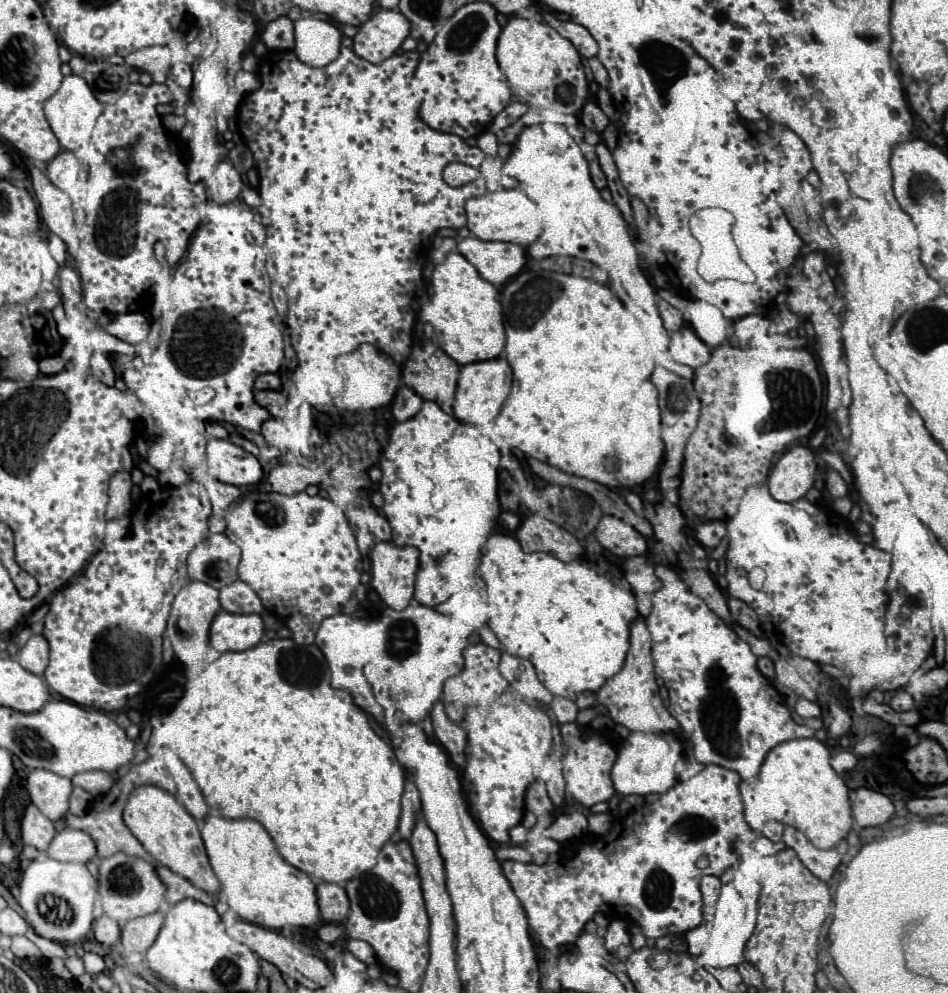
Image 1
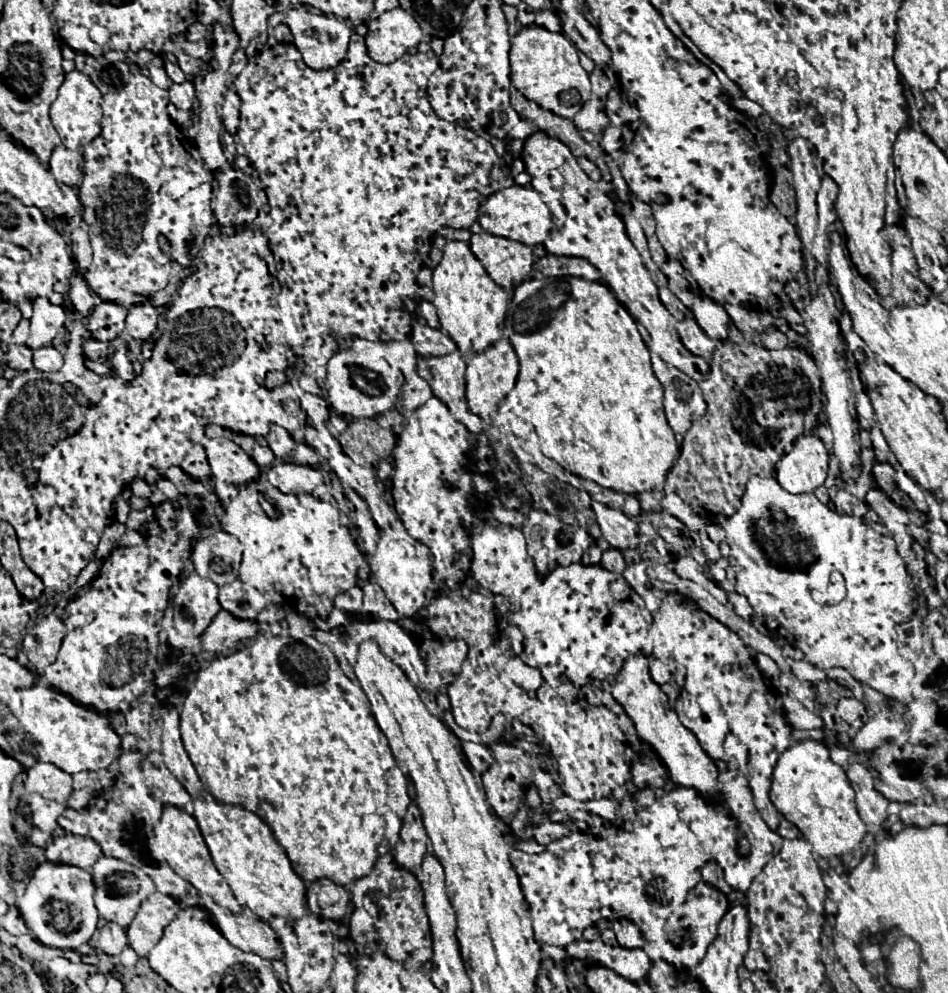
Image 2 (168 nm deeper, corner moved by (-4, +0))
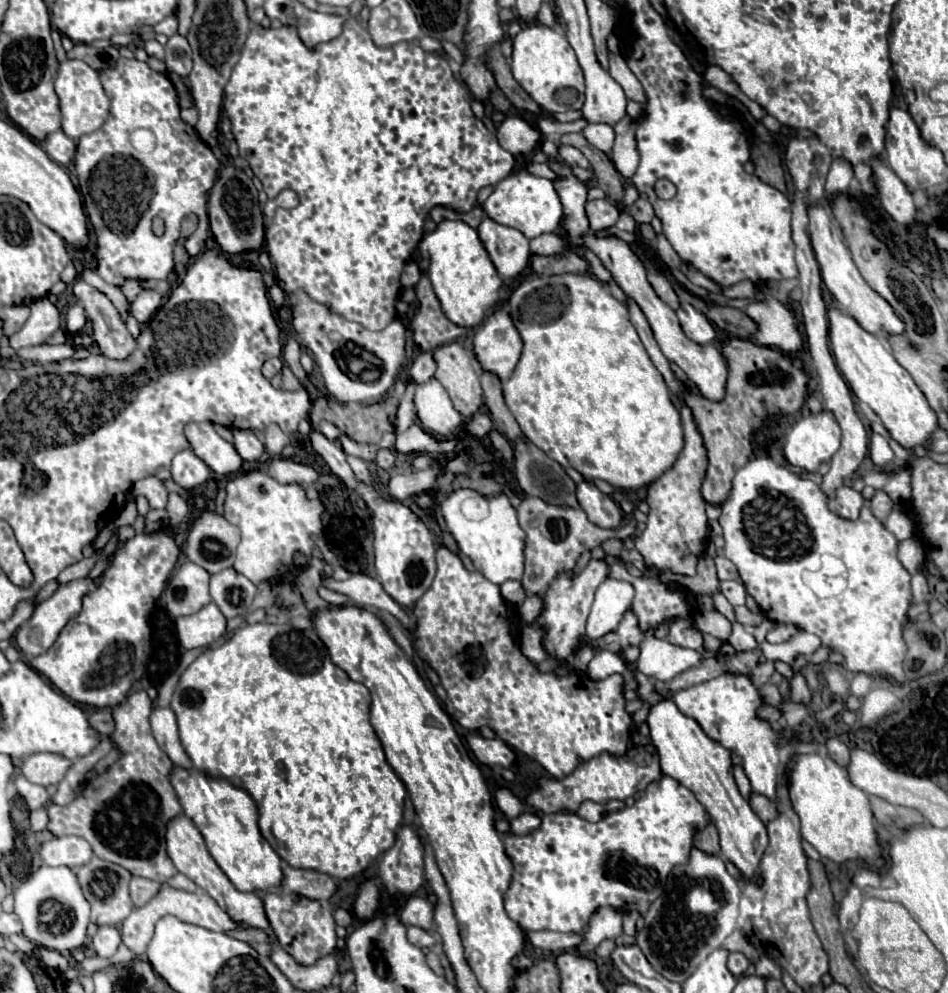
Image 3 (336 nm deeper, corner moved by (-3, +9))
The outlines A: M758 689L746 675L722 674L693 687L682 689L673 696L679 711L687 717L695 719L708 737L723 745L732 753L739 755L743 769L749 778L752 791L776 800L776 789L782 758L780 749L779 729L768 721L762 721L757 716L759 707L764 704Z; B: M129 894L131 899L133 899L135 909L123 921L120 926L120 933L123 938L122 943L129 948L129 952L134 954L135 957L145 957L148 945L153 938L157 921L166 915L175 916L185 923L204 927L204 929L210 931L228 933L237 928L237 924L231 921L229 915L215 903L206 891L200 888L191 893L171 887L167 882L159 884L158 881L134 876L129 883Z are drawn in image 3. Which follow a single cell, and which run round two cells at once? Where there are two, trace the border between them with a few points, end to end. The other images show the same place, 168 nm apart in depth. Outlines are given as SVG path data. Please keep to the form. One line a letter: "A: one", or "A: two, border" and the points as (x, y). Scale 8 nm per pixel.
A: one
B: two, border (161, 884), (154, 895), (144, 904), (135, 907)

